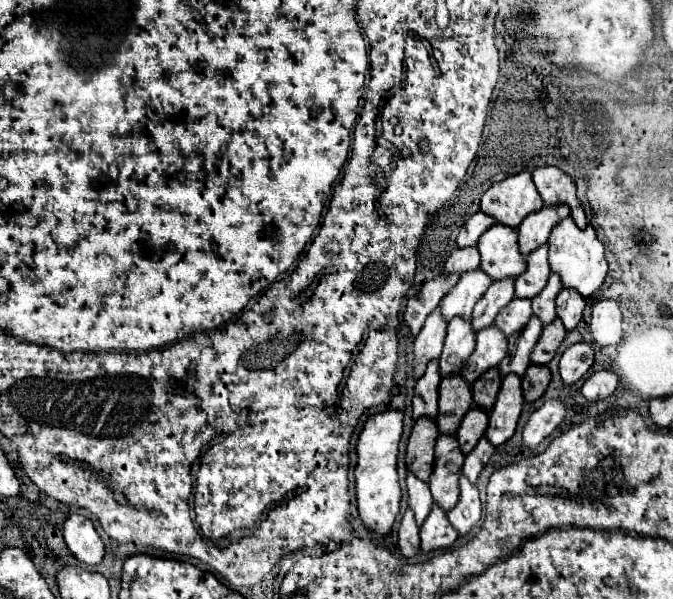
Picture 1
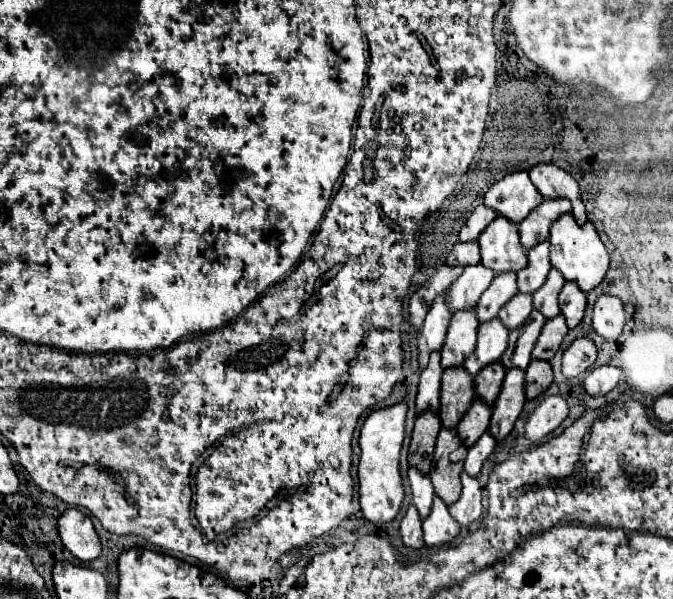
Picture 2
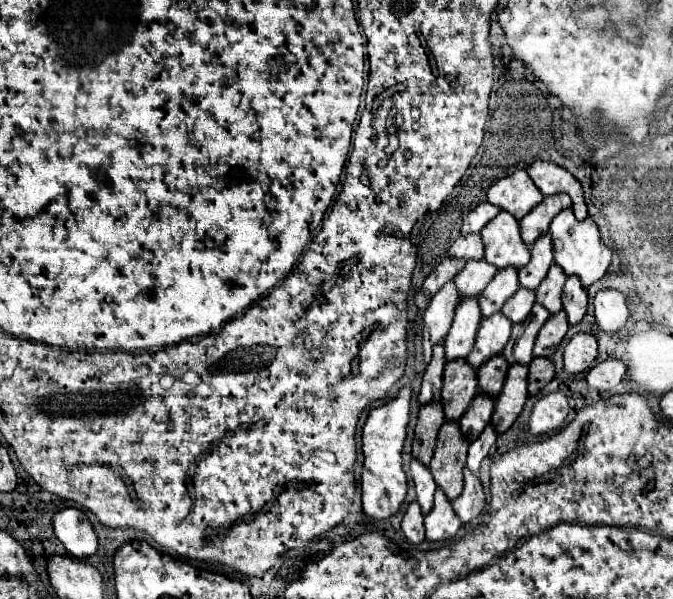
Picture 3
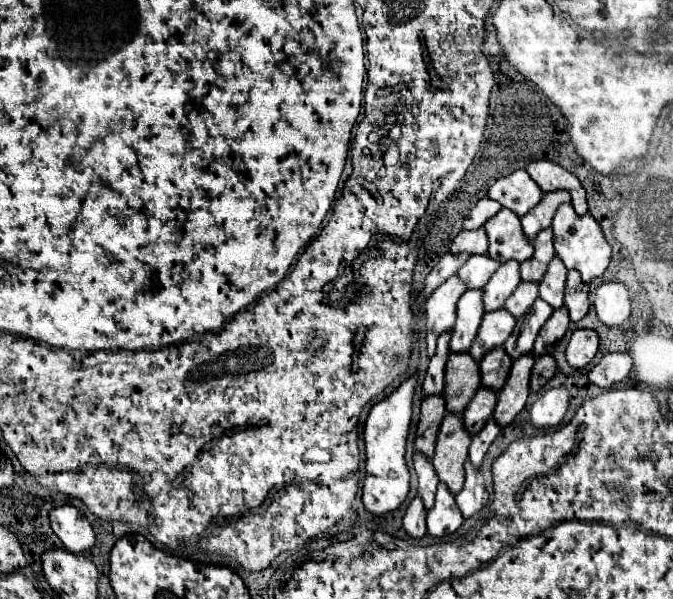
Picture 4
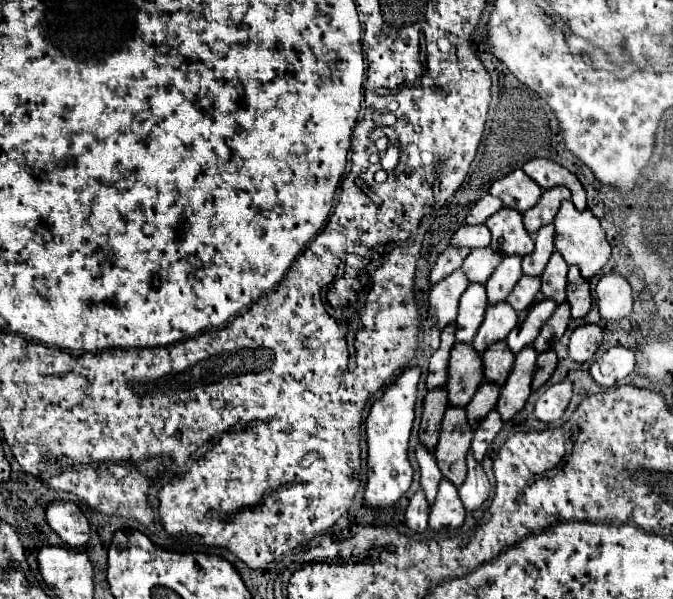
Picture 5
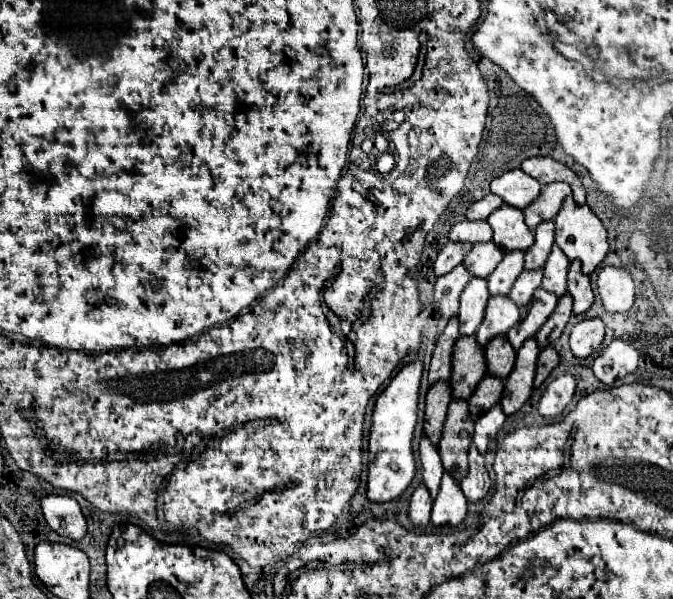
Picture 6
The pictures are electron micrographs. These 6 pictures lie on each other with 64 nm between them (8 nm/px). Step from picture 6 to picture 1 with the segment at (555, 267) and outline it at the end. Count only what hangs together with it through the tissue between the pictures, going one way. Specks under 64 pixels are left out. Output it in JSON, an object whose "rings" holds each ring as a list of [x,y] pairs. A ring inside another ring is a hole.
{"rings":[[[556,274],[550,276],[546,288],[536,296],[532,298],[532,312],[542,320],[544,326],[548,326],[554,318],[556,318],[556,310],[554,310],[554,300],[558,296],[558,292],[562,290],[562,284],[558,280]]]}

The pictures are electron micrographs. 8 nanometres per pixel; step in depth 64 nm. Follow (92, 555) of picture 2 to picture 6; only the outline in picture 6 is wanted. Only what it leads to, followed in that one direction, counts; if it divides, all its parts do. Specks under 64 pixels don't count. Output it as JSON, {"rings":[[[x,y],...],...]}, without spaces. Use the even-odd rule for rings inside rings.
{"rings":[[[46,496],[42,498],[42,512],[52,530],[70,540],[82,540],[86,536],[86,518],[78,502],[70,496]]]}

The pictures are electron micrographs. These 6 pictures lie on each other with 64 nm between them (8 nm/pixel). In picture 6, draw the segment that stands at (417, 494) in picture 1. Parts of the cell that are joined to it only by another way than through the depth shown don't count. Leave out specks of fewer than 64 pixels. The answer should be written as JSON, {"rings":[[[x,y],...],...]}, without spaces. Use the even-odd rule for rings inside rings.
{"rings":[[[422,438],[418,452],[420,452],[420,462],[422,462],[422,482],[428,488],[430,496],[434,498],[438,494],[440,478],[444,474],[438,450],[436,450],[436,446],[432,446],[432,442],[428,438]]]}

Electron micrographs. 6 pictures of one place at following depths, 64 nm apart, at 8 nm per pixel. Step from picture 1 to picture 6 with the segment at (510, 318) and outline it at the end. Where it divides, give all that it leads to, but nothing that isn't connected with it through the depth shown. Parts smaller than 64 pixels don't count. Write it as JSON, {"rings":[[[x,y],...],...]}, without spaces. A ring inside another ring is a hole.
{"rings":[[[524,270],[524,272],[516,278],[516,282],[514,282],[514,286],[512,286],[512,290],[510,290],[508,296],[510,296],[518,306],[526,306],[526,304],[530,304],[532,294],[534,294],[534,290],[540,286],[540,282],[542,282],[542,272],[528,272],[528,270]]]}

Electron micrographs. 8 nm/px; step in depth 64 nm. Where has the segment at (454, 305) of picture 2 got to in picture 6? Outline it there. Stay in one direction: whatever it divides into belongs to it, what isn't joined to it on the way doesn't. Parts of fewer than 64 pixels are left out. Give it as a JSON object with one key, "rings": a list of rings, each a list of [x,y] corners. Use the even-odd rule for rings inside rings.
{"rings":[[[492,242],[474,244],[474,248],[464,258],[464,266],[468,268],[468,272],[472,276],[488,278],[494,272],[494,268],[500,264],[502,256],[504,256],[504,252],[500,248],[496,248],[496,244],[492,244]]]}

